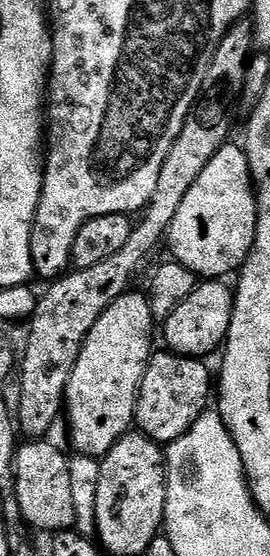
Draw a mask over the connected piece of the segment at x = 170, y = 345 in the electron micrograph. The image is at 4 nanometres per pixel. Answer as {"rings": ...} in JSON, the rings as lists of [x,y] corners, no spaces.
{"rings":[[[204,281],[196,286],[194,293],[170,313],[168,319],[163,320],[164,339],[167,350],[174,355],[189,357],[208,357],[212,350],[225,346],[228,330],[232,324],[232,311],[236,308],[234,291],[227,287],[224,281]]]}

